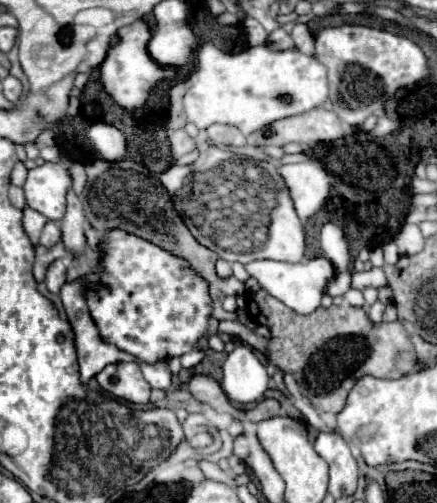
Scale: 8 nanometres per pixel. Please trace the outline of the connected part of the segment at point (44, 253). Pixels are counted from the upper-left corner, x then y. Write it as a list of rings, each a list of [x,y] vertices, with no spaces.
[[[61,242],[51,246],[51,248],[45,248],[45,246],[35,246],[35,264],[33,264],[33,276],[37,282],[43,282],[45,278],[45,270],[51,262],[55,262],[57,258],[63,258],[65,254],[69,254]]]

